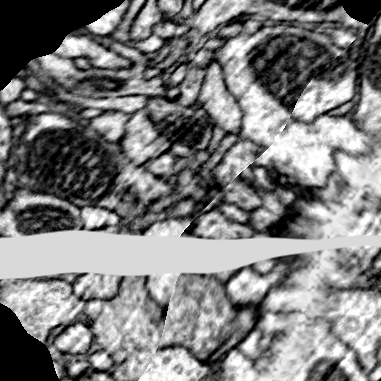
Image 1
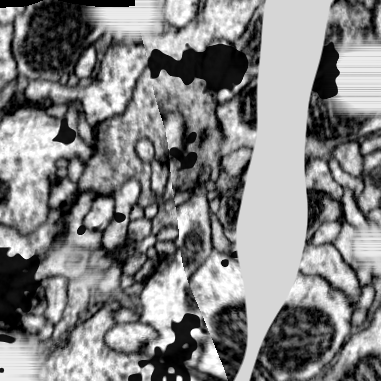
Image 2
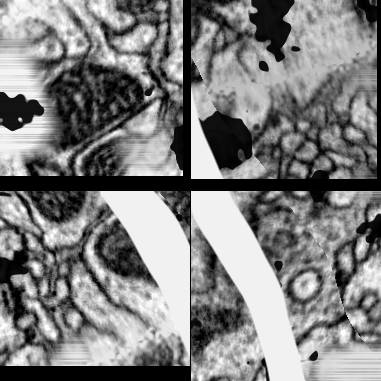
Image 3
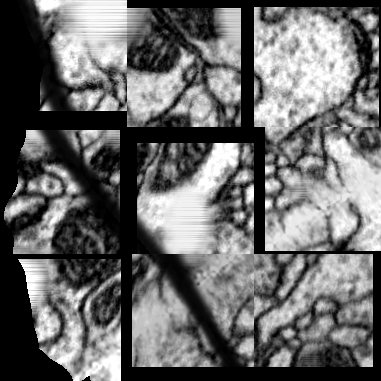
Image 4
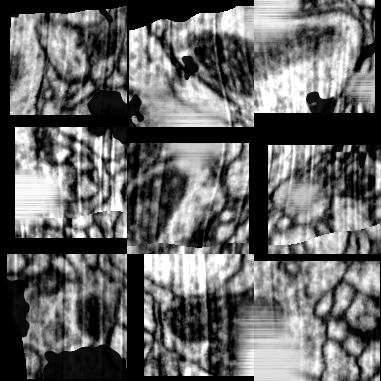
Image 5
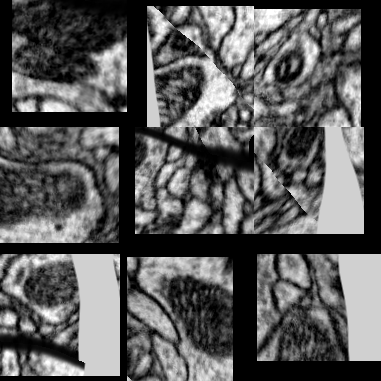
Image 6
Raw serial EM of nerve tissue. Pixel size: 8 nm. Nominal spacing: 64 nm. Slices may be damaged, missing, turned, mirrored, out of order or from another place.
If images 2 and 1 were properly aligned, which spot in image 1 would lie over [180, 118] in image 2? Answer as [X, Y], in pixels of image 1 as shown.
[159, 282]

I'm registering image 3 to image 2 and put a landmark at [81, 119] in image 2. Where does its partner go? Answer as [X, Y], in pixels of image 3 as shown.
[347, 289]

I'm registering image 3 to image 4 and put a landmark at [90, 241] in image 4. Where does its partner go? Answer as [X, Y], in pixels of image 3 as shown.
[74, 109]

